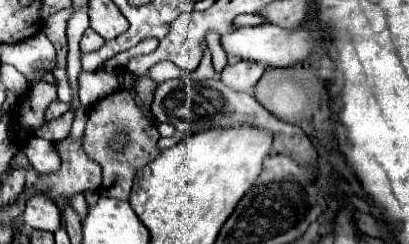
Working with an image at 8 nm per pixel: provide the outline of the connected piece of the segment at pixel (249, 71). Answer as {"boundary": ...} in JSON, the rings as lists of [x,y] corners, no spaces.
{"boundary":[[[238,61],[232,65],[226,65],[220,71],[220,81],[234,91],[246,91],[248,87],[254,87],[258,79],[262,77],[264,67],[254,61]]]}

